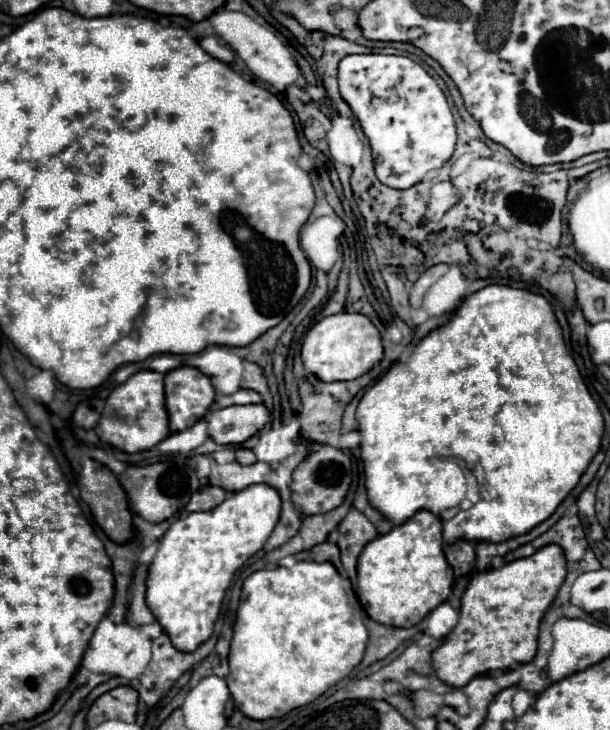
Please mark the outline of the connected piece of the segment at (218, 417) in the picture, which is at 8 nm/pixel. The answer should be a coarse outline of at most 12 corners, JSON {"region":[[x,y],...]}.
{"region":[[263,404],[211,412],[209,436],[241,444],[269,420]]}

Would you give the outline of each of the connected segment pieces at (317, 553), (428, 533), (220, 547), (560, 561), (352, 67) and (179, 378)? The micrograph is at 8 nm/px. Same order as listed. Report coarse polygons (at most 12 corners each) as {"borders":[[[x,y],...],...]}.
{"borders":[[[337,544],[313,546],[311,560],[341,568]],[[419,510],[363,548],[357,596],[411,628],[449,598],[441,520]],[[259,484],[163,534],[145,604],[179,652],[213,634],[279,494]],[[543,546],[477,572],[433,670],[461,688],[537,652],[567,574]],[[351,54],[339,92],[375,174],[411,188],[457,132],[443,90],[407,56]],[[191,366],[165,374],[171,432],[209,410],[215,390]]]}

